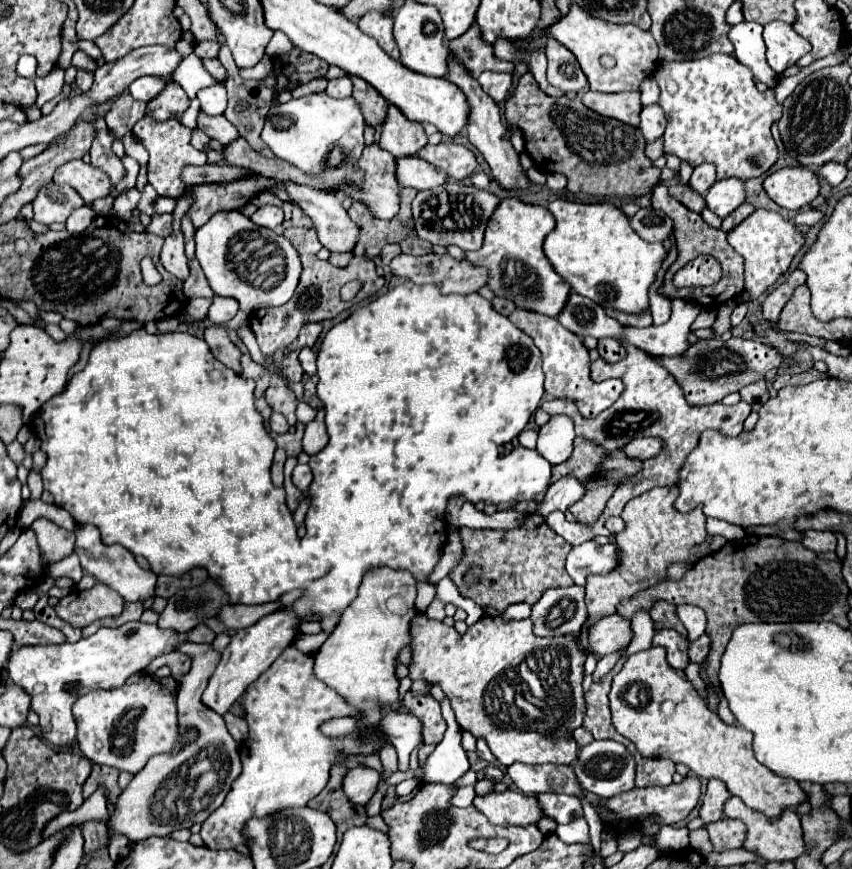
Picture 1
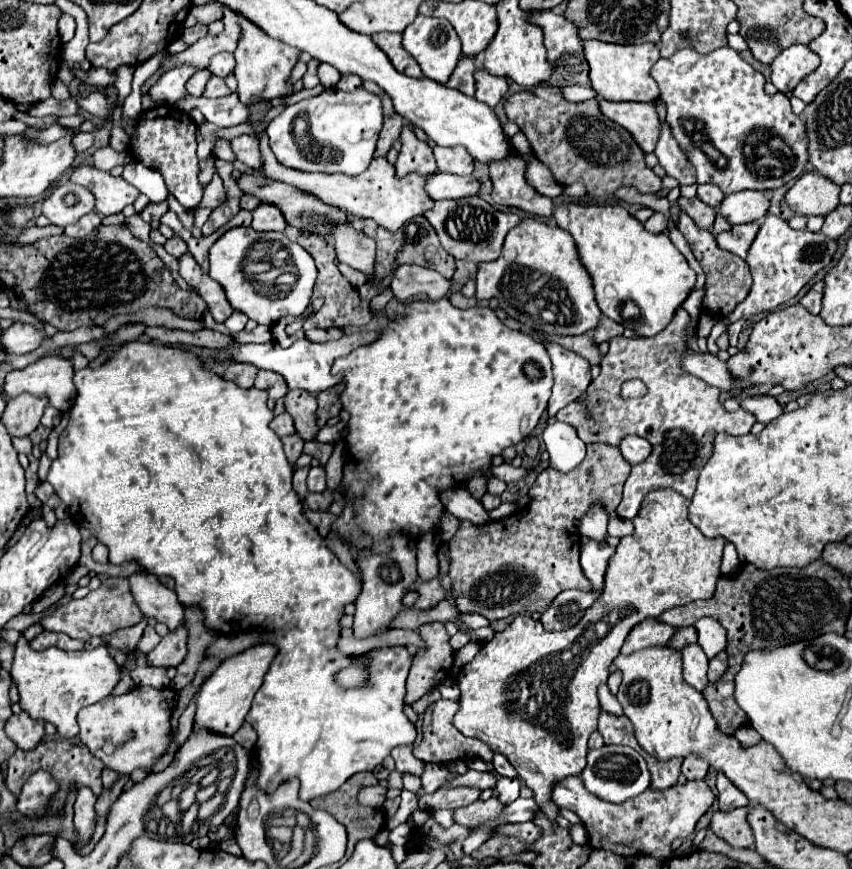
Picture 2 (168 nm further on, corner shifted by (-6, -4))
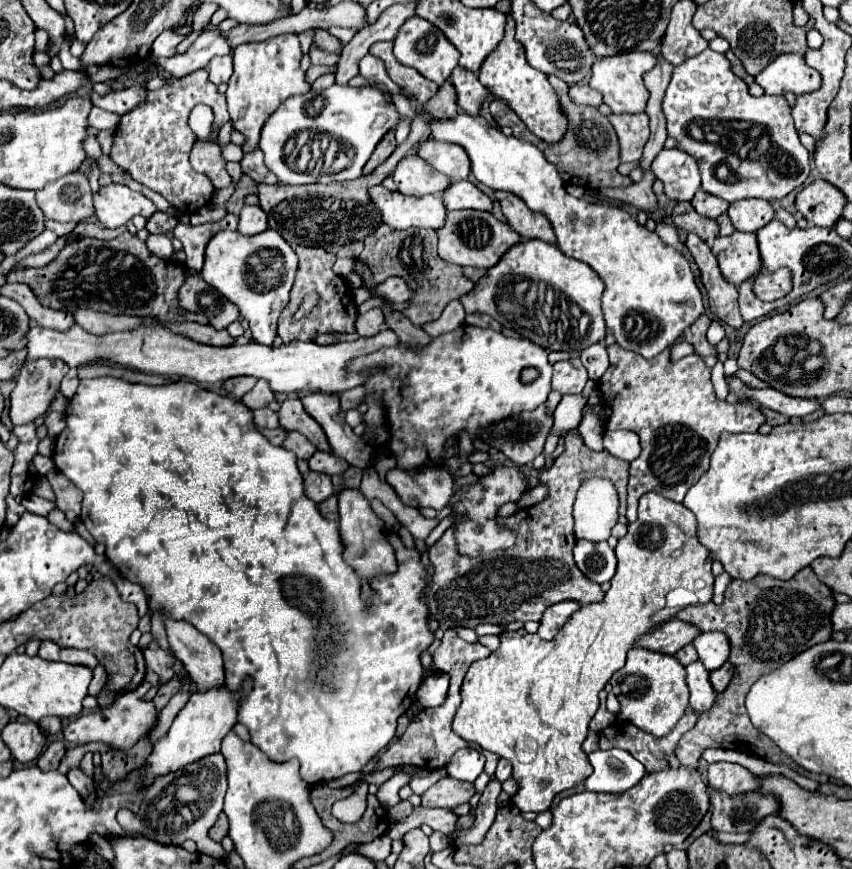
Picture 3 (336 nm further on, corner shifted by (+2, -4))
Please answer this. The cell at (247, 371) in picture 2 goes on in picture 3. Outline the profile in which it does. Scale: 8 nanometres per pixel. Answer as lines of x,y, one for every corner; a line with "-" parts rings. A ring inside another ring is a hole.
234,377
234,379
224,381
224,389
234,399
242,399
242,395
246,395
254,385
256,385
256,379
254,377

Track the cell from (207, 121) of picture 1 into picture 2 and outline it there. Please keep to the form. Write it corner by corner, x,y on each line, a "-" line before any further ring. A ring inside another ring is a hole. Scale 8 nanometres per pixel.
238,135
236,141
230,141
230,147
244,165
252,169
260,169
260,151
258,151
258,137
256,135

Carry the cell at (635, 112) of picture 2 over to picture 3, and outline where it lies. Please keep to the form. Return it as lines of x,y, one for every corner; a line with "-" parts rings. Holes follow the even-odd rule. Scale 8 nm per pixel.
646,113
610,115
608,119
618,133
620,159
622,161
638,161
642,157
646,139
650,137
648,115

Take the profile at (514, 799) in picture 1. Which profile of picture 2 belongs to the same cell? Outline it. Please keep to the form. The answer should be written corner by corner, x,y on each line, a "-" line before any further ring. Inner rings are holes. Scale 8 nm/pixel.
490,797
488,801
474,801
466,807
460,807
454,811
454,821
458,821
460,825
468,825
468,827
478,827
482,823
494,821
504,813
506,805
500,803
498,797

